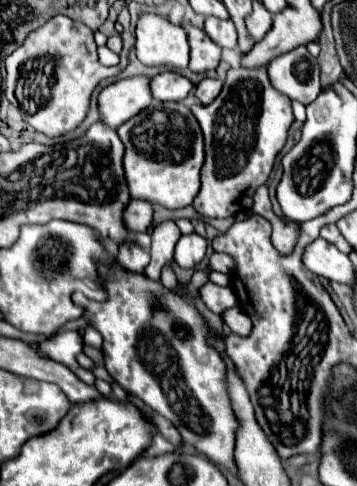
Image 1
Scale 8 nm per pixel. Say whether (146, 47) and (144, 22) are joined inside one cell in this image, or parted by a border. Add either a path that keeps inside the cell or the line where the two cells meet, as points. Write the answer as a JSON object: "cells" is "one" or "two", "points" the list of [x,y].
{"cells":"one","points":[[149,35]]}

